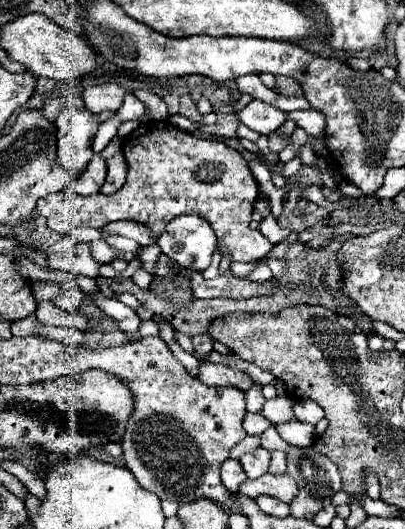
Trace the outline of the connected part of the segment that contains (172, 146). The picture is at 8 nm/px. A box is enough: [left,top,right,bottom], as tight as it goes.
[37,121,273,261]

